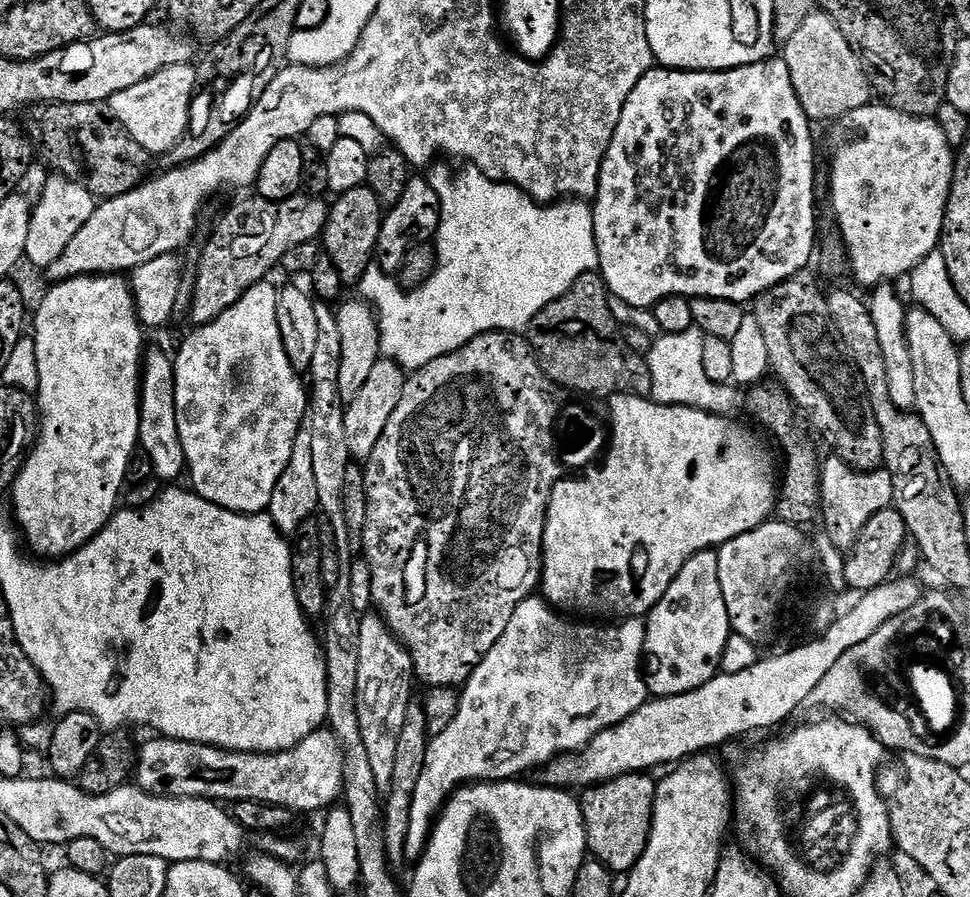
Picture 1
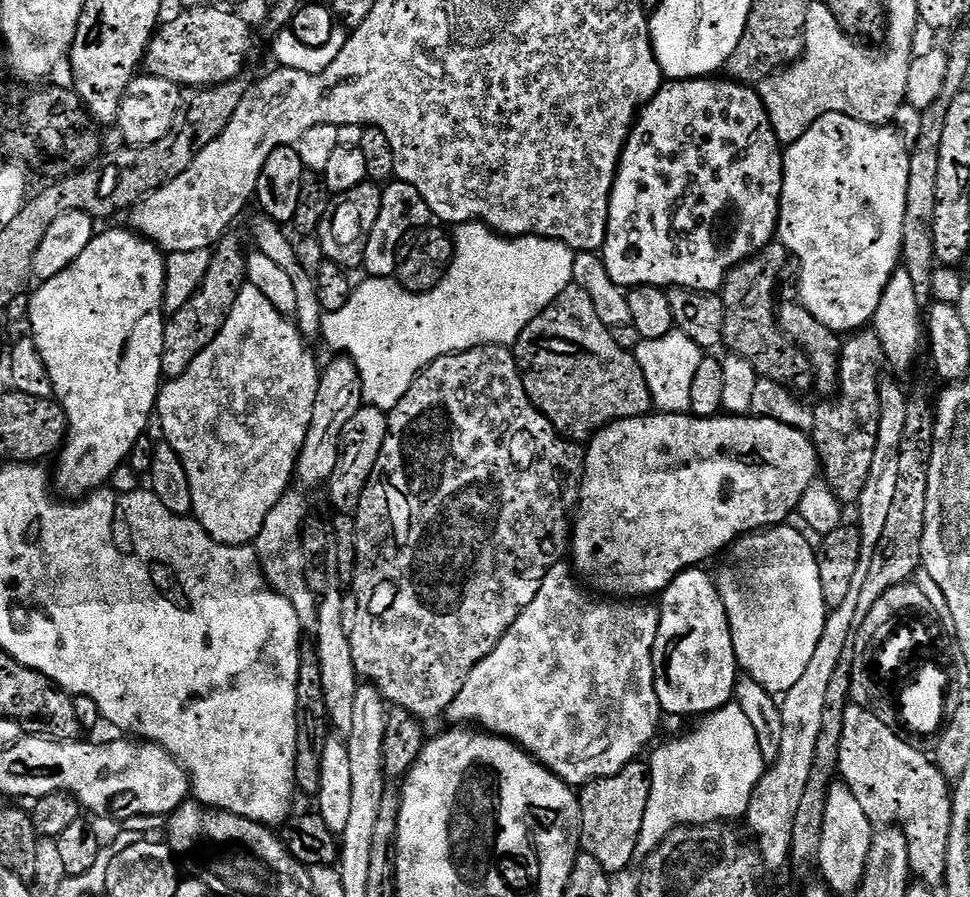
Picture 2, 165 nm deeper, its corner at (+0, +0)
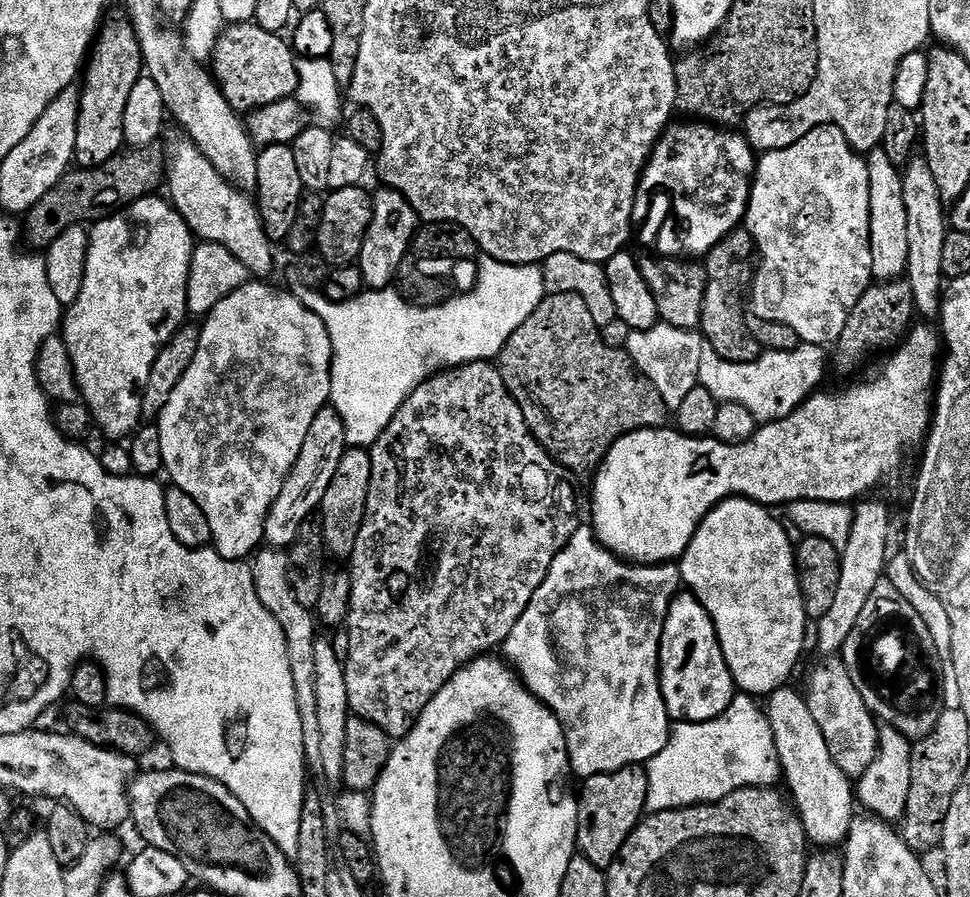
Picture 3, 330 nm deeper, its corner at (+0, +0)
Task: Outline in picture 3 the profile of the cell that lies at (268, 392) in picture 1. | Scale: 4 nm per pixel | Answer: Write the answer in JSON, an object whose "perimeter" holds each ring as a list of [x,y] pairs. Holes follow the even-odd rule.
{"perimeter":[[[249,282],[234,290],[214,310],[208,313],[200,328],[200,341],[198,354],[194,354],[194,362],[190,362],[190,370],[182,374],[182,382],[170,394],[170,402],[166,402],[166,410],[162,410],[158,427],[162,434],[162,458],[164,459],[164,472],[172,479],[175,487],[186,490],[198,506],[202,506],[202,514],[206,514],[206,522],[210,522],[212,535],[211,547],[218,555],[227,560],[247,561],[264,544],[264,527],[266,518],[278,498],[282,494],[282,486],[294,466],[298,462],[298,454],[302,454],[302,442],[306,442],[306,434],[310,434],[310,425],[314,418],[326,407],[329,407],[332,398],[332,343],[330,334],[318,318],[291,291],[279,292],[271,288],[268,282]]]}

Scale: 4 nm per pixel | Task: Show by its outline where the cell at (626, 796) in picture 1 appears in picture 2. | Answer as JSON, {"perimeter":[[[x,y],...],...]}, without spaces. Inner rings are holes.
{"perimeter":[[[647,763],[627,764],[621,772],[592,780],[579,789],[579,847],[593,856],[602,870],[610,874],[624,872],[637,859],[638,834],[642,834],[642,818],[646,818],[646,802],[650,798],[652,774]]]}

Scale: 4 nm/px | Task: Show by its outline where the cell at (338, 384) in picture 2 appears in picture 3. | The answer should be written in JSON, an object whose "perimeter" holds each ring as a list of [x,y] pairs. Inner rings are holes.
{"perimeter":[[[324,408],[314,423],[310,425],[310,434],[306,434],[306,442],[302,442],[302,454],[298,454],[298,462],[290,470],[286,482],[282,486],[282,494],[274,502],[264,527],[264,544],[270,548],[287,550],[298,538],[298,530],[302,530],[302,522],[313,519],[319,509],[326,490],[330,490],[330,481],[334,478],[334,470],[338,470],[338,462],[346,451],[346,430],[342,426],[342,418],[335,408]]]}

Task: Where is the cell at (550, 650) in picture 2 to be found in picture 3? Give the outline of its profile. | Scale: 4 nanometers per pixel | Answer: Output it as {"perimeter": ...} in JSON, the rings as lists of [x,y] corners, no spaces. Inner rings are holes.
{"perimeter":[[[581,526],[574,534],[574,538],[570,538],[570,542],[558,554],[558,558],[554,558],[554,562],[550,566],[542,586],[538,586],[530,606],[526,606],[522,618],[518,618],[514,630],[510,630],[510,634],[504,640],[502,645],[503,659],[520,677],[524,687],[533,692],[559,718],[560,725],[564,728],[568,739],[568,762],[571,771],[577,777],[580,775],[580,778],[587,778],[603,772],[647,765],[648,761],[654,759],[667,746],[670,717],[660,689],[660,639],[662,638],[662,630],[666,626],[666,614],[670,610],[672,599],[677,596],[681,588],[680,570],[675,563],[629,564],[600,544],[595,528]]]}

